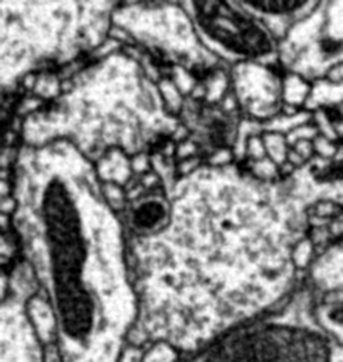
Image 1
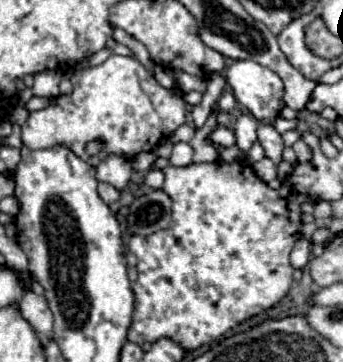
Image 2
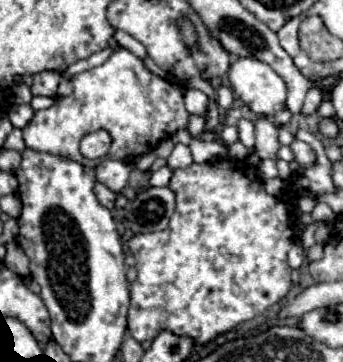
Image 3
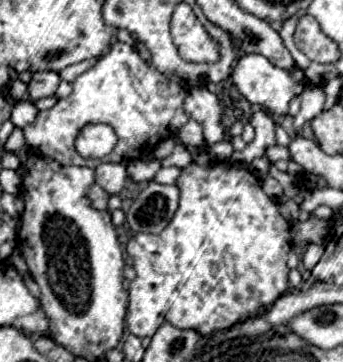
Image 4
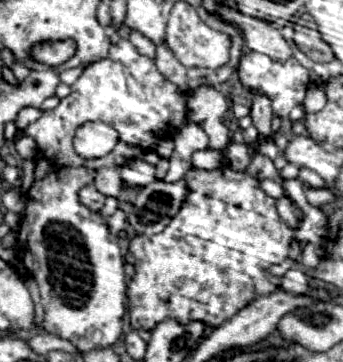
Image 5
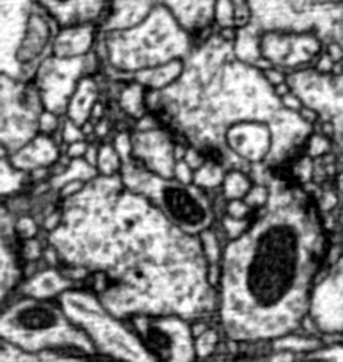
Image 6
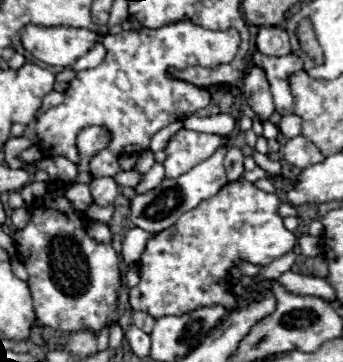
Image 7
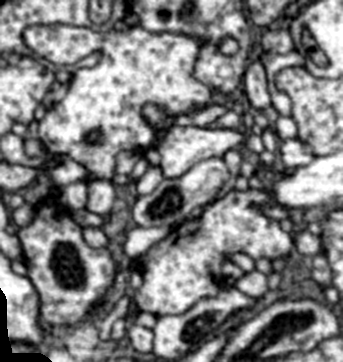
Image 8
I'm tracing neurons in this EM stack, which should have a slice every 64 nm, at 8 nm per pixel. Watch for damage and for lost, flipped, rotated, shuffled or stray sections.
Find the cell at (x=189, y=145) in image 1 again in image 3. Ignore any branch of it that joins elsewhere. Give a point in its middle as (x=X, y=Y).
(x=180, y=159)

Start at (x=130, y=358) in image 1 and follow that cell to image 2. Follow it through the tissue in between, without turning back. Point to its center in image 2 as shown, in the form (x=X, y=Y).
(x=131, y=356)

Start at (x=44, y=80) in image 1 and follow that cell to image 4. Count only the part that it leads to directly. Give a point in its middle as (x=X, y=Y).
(x=43, y=84)

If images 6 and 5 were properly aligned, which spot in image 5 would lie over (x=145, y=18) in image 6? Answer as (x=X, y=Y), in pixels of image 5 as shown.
(x=197, y=18)

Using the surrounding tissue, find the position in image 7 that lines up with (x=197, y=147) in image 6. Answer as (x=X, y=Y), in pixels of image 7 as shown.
(x=145, y=147)

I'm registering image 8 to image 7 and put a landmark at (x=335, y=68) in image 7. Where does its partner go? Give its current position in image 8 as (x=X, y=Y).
(x=335, y=68)

